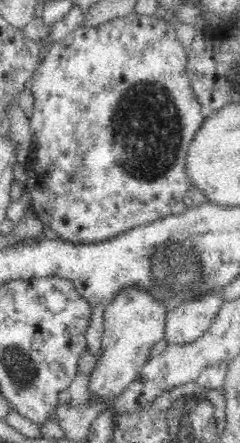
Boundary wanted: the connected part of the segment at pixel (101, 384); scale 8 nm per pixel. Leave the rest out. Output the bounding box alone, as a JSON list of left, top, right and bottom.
[88,288,167,408]

